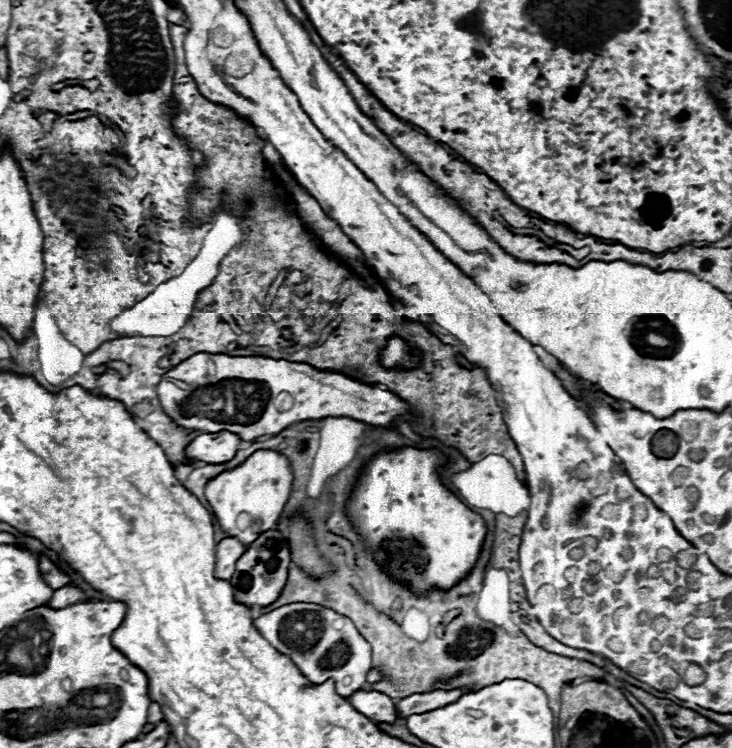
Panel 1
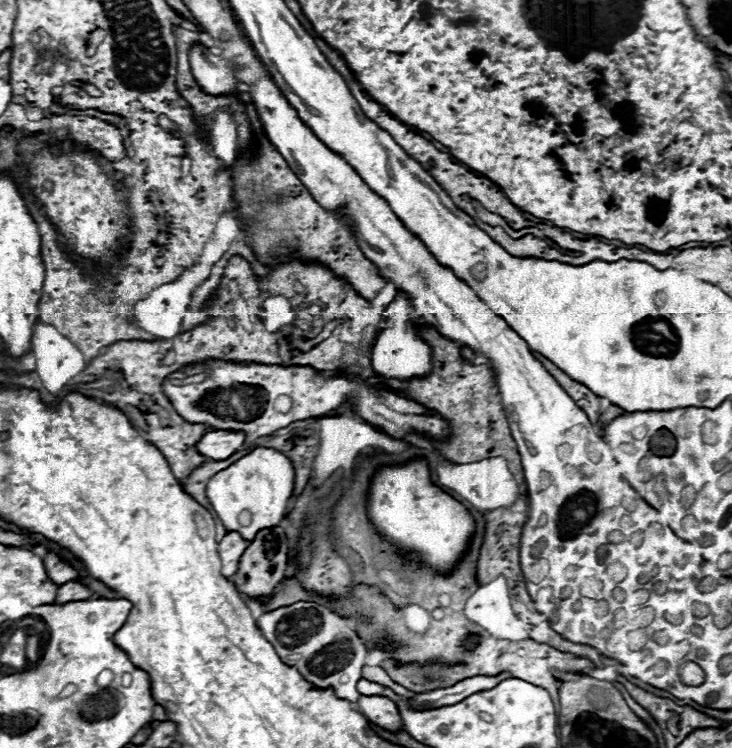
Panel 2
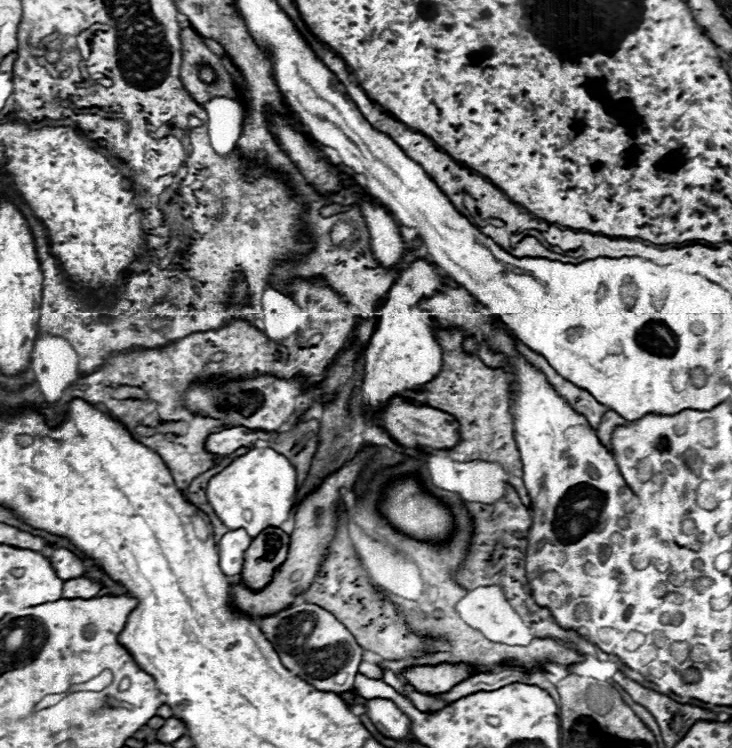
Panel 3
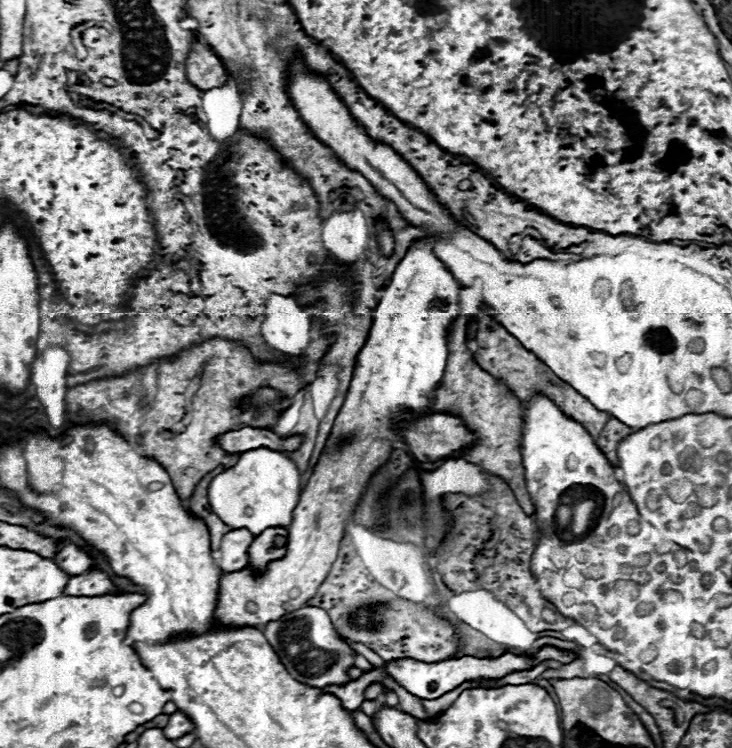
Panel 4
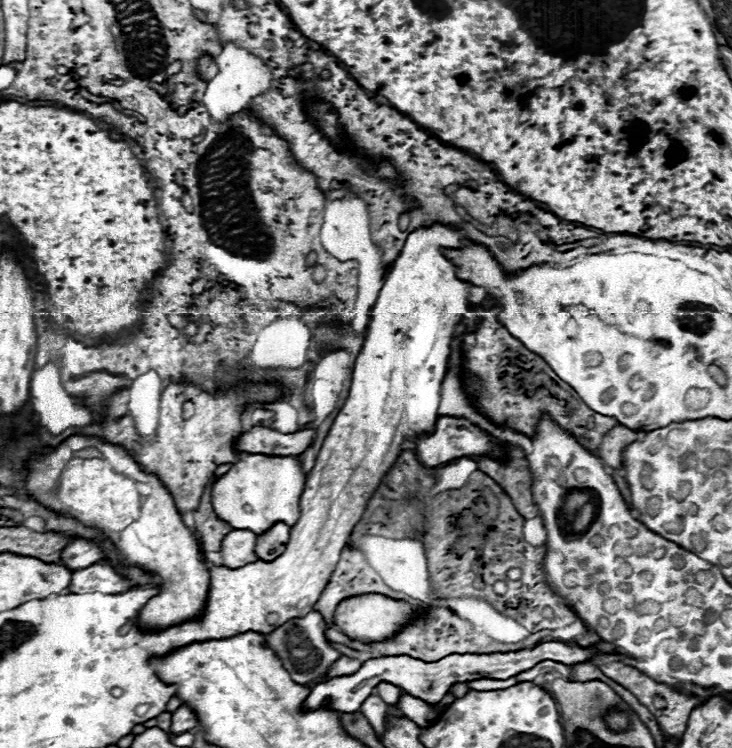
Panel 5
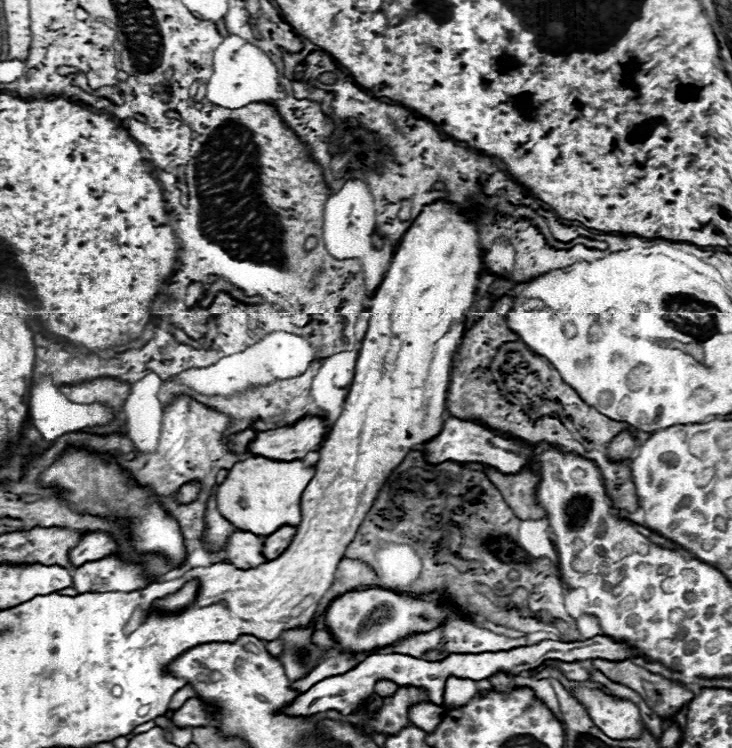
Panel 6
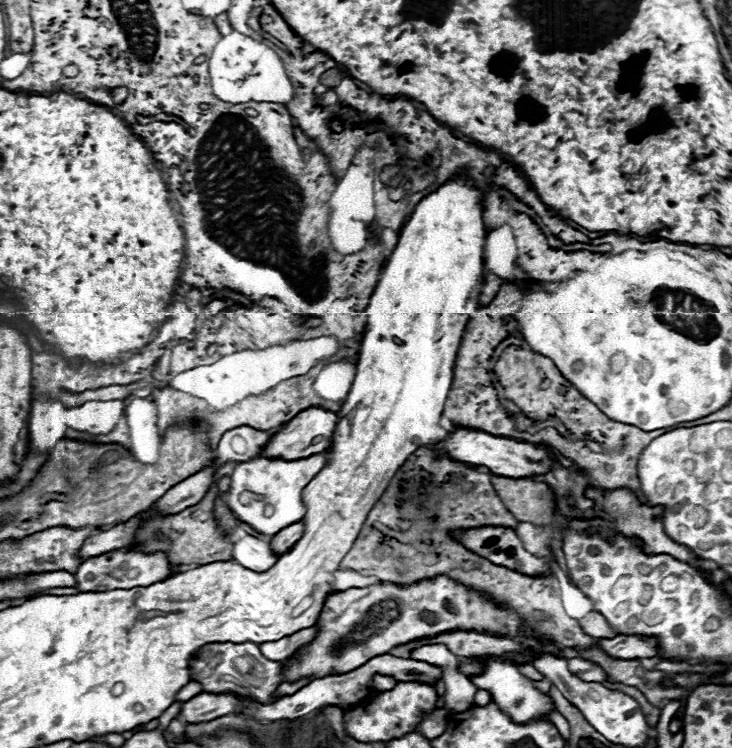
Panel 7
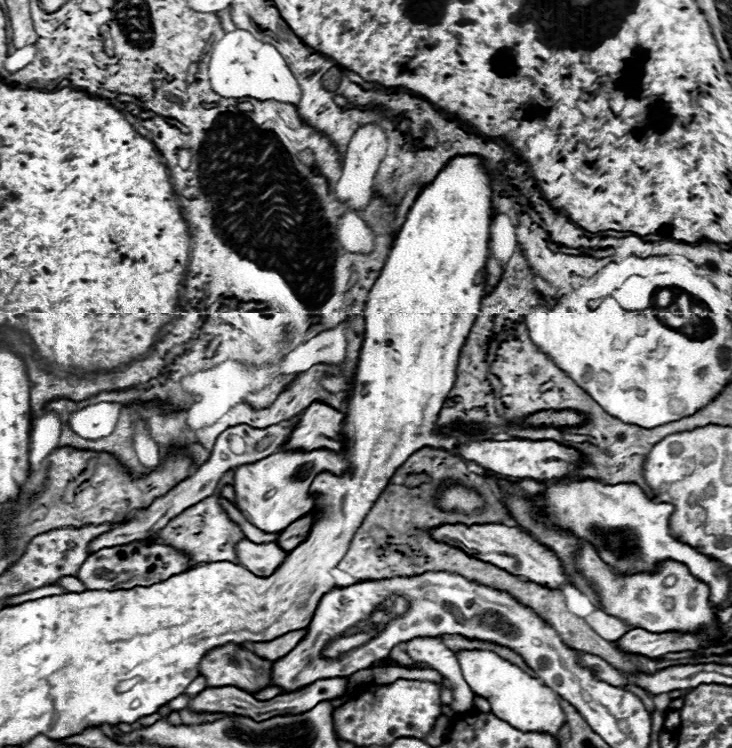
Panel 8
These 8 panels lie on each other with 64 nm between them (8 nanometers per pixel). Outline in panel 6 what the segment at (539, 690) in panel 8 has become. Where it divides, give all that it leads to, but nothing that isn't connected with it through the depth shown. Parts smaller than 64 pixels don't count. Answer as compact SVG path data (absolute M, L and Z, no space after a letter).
M498 672L498 674L494 674L494 676L488 678L488 680L494 684L494 690L496 690L496 692L510 692L512 688L516 688L516 686L512 684L512 678L514 678L514 674Z

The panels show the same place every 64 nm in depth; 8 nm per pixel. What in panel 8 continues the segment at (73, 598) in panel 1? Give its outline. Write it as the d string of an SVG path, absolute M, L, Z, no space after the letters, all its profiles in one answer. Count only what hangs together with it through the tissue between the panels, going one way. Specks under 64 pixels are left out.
M140 540L132 542L132 544L126 544L126 546L114 546L114 548L102 548L100 552L88 556L88 560L80 566L80 572L76 574L76 578L86 586L86 588L134 588L136 584L140 586L152 586L156 584L156 580L166 580L168 576L174 576L176 572L184 572L192 568L190 560L186 554L182 552L176 552L174 548L170 546L160 546L160 544L144 544Z

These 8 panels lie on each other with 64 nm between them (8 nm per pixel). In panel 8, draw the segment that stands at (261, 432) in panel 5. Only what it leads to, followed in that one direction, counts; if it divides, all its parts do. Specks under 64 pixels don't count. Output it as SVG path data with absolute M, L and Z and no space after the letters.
M310 404L300 416L290 434L290 438L280 446L280 450L292 452L312 452L328 448L334 452L342 450L340 432L342 432L344 414L326 406Z

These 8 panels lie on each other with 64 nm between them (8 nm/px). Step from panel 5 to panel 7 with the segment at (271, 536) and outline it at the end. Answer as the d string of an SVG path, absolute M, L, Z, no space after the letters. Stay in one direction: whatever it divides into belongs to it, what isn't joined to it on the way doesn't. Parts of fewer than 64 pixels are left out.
M296 522L296 524L290 524L288 528L282 528L280 532L276 532L276 536L272 536L272 540L270 540L272 552L276 552L276 554L288 552L302 536L302 530L304 530L304 524Z

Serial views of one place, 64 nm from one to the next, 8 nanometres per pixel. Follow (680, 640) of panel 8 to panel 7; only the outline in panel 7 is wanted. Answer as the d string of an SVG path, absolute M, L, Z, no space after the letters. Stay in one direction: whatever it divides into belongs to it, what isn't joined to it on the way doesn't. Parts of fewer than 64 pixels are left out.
M616 636L616 638L598 638L598 644L608 656L620 658L620 660L658 656L658 648L656 648L656 640L654 638Z

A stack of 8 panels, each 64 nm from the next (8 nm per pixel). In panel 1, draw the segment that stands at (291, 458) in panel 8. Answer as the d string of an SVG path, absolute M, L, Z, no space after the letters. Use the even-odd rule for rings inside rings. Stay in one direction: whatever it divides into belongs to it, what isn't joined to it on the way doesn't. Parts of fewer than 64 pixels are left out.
M258 450L244 464L212 478L206 484L204 494L206 494L208 504L212 506L212 512L222 532L226 532L228 536L240 538L240 542L248 546L260 536L260 532L276 528L278 518L292 490L292 478L294 476L292 476L290 464L284 456L272 450ZM240 514L248 514L252 518L252 522L244 530L240 530Z

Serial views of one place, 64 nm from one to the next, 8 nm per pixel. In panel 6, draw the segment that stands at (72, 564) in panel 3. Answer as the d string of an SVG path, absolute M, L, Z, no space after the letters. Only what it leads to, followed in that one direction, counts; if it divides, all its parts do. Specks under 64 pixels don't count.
M94 532L94 534L84 536L84 540L80 540L80 544L76 544L76 548L72 548L72 552L68 552L68 558L78 568L80 564L108 556L114 548L116 548L116 540L112 534Z

